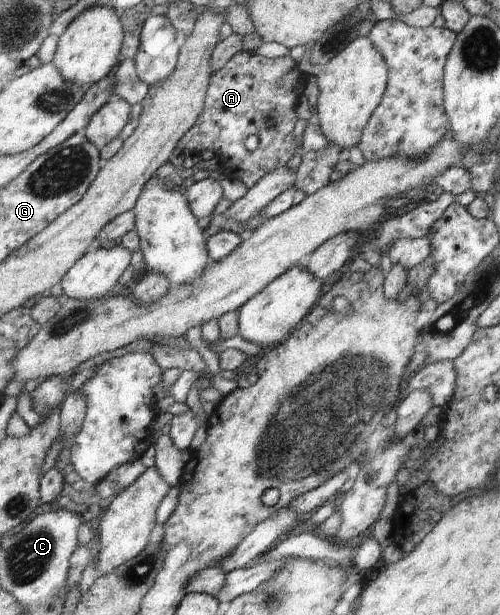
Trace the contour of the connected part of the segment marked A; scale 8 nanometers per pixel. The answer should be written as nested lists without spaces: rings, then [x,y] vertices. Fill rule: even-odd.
[[[265,50],[239,52],[223,69],[217,70],[212,75],[211,85],[208,87],[206,95],[204,113],[197,120],[197,125],[184,135],[177,148],[184,154],[192,153],[194,155],[211,150],[216,157],[228,159],[233,167],[233,173],[242,173],[237,177],[248,189],[251,189],[265,175],[285,167],[293,159],[293,155],[301,153],[301,150],[295,145],[293,131],[299,121],[297,105],[303,96],[302,91],[306,78],[311,71],[313,70],[308,65],[307,52],[299,61],[289,55],[270,56]],[[251,135],[257,135],[259,138],[259,146],[253,151],[249,151],[245,147],[245,141]]]

